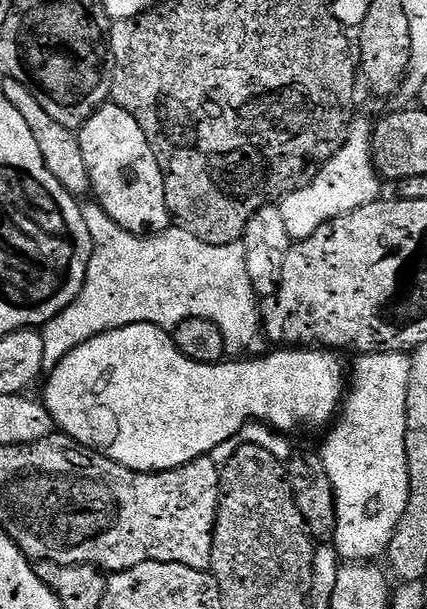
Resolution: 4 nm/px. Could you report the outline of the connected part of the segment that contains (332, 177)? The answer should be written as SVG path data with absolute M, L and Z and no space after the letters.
M360 118L353 119L352 129L348 131L346 142L340 147L338 154L334 154L334 158L326 162L323 170L306 187L292 192L281 200L278 207L282 220L288 236L294 242L305 240L326 221L381 199L382 177L372 165L372 130L371 123L367 124Z

